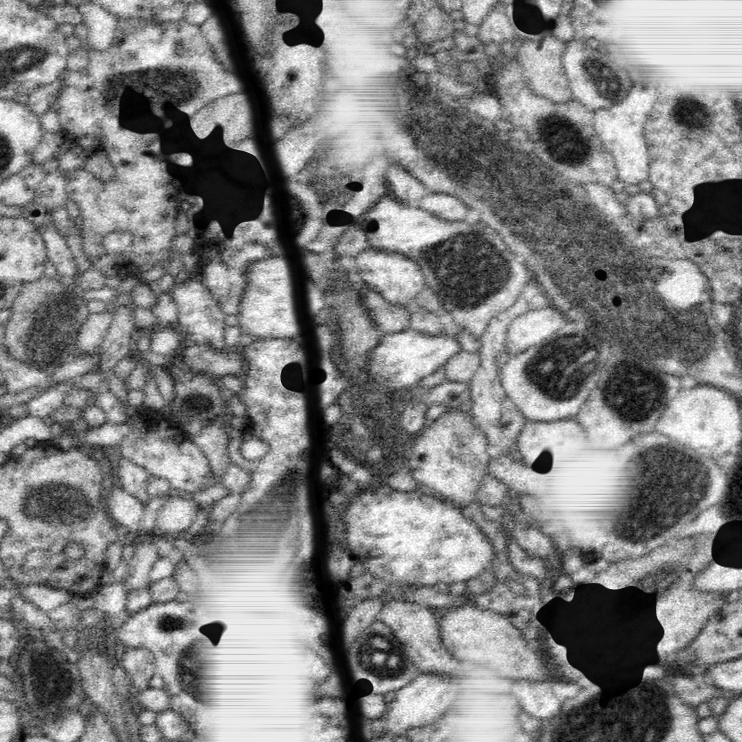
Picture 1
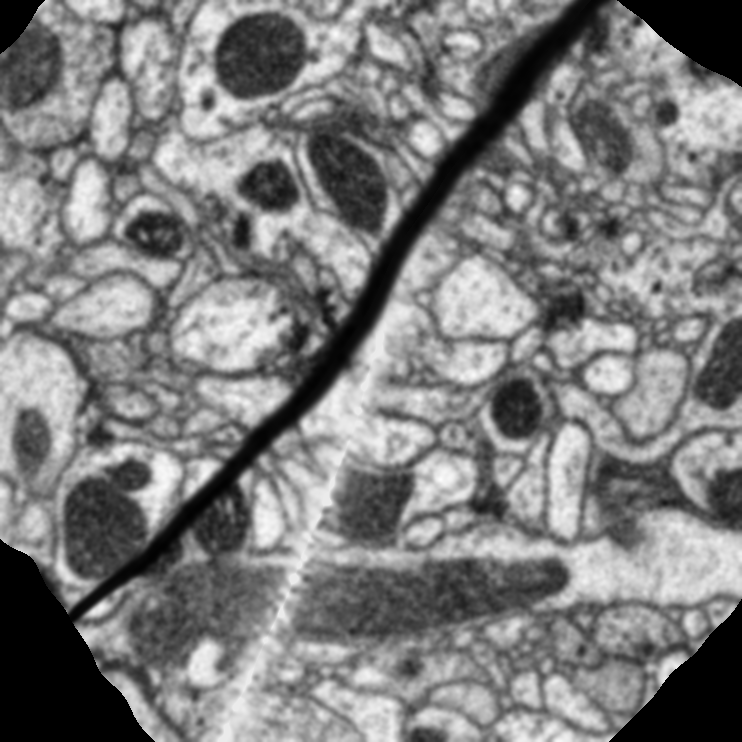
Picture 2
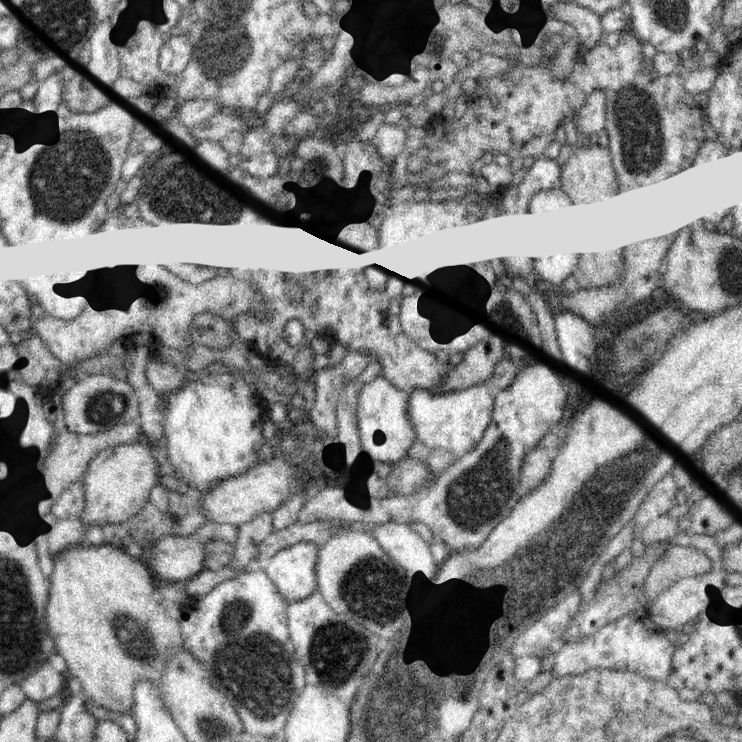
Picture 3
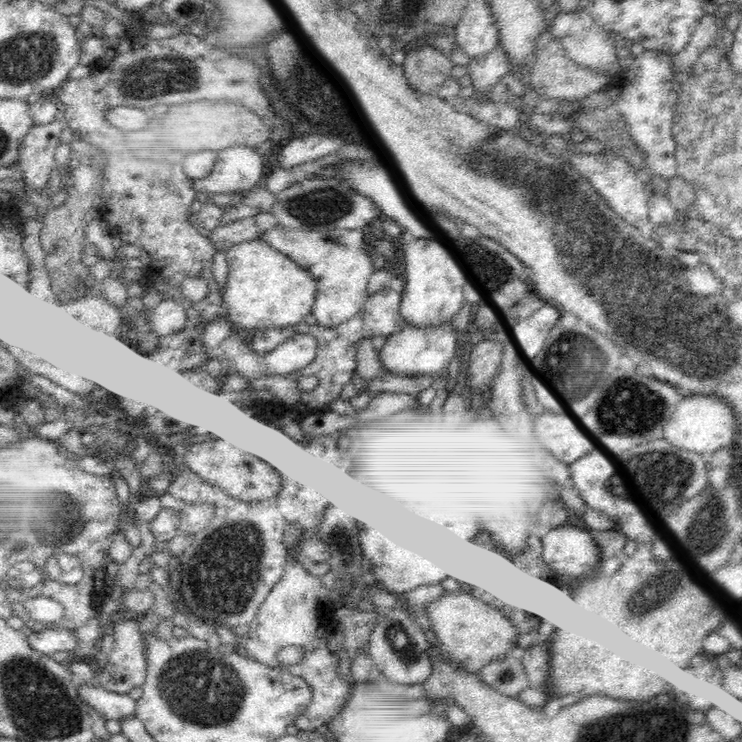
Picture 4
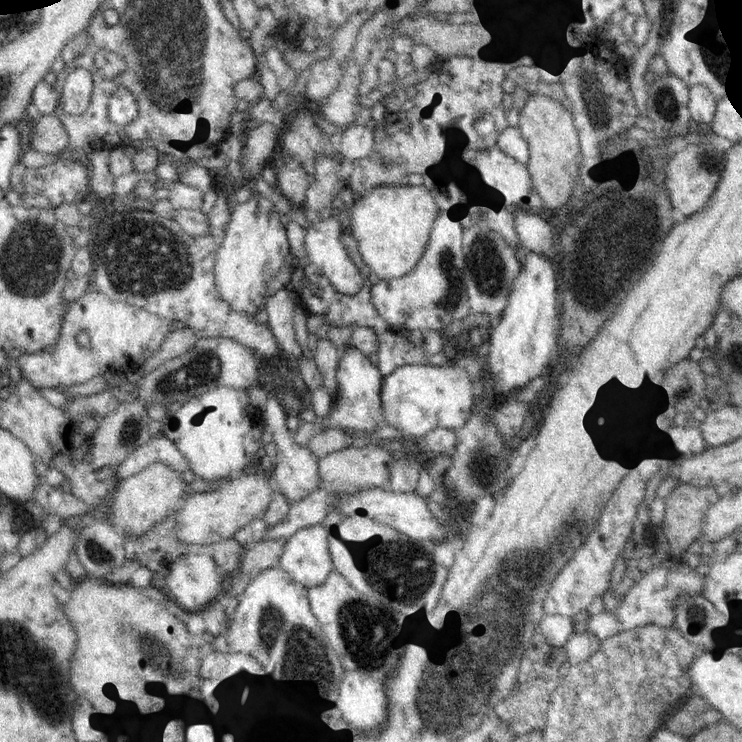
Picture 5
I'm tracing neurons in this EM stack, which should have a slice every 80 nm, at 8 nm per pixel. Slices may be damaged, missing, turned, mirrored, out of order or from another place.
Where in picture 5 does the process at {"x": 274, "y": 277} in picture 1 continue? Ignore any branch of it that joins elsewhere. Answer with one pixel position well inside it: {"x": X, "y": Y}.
{"x": 390, "y": 225}

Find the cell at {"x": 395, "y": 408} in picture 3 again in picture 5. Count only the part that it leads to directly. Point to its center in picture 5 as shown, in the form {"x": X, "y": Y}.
{"x": 357, "y": 405}

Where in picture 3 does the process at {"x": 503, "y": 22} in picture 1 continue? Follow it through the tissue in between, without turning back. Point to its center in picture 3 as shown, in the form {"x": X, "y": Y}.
{"x": 706, "y": 519}

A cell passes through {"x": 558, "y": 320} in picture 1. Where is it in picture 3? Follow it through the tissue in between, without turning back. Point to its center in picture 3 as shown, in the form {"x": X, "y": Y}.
{"x": 409, "y": 552}

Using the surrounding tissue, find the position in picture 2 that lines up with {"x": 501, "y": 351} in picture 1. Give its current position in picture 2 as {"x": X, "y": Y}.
{"x": 271, "y": 486}

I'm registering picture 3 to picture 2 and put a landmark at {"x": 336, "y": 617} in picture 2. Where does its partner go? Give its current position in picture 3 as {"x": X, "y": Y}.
{"x": 532, "y": 595}

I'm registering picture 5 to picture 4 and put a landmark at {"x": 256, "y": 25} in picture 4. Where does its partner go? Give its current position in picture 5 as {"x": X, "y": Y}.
{"x": 665, "y": 178}

